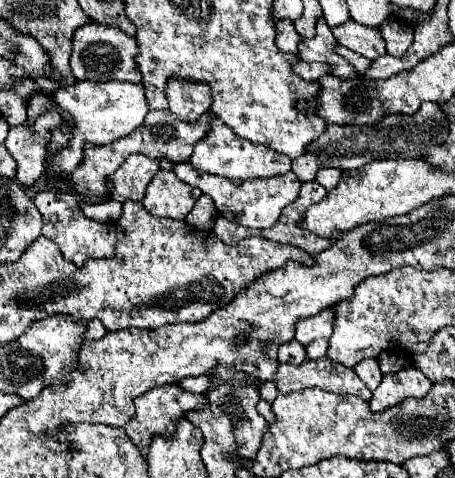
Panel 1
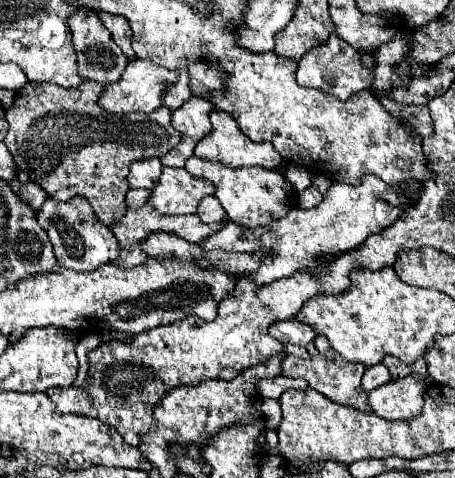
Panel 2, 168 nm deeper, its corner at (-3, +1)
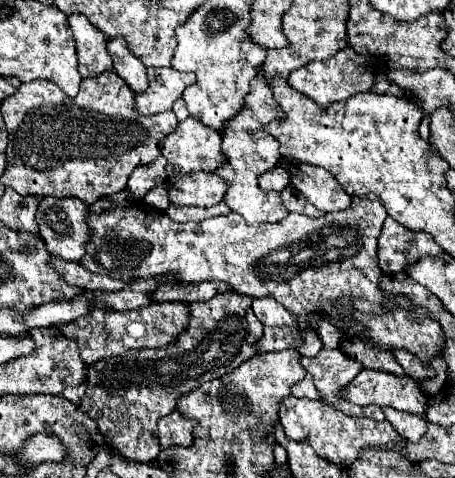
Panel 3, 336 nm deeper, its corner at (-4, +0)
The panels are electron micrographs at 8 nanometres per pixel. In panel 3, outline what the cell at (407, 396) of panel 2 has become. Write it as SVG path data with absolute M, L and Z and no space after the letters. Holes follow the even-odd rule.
M384 408L384 416L386 420L396 428L396 432L410 440L410 442L418 442L420 436L426 432L426 420L420 416L414 416L414 414L408 414L408 412L400 412L400 410L394 410L394 408Z

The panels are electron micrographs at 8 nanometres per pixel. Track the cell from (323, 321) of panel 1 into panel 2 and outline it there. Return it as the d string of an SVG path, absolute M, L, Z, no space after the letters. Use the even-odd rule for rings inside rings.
M283 319L277 321L269 327L269 333L279 339L283 345L293 343L293 345L307 345L315 339L313 327L305 327L305 323L297 323L297 319Z

